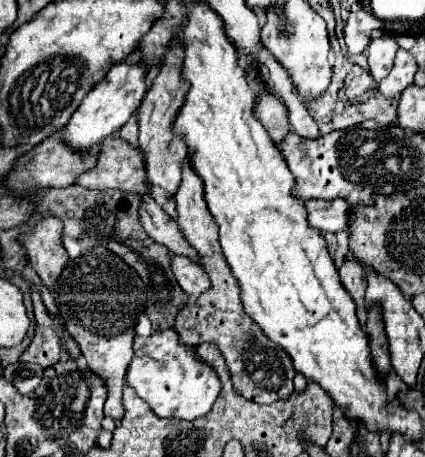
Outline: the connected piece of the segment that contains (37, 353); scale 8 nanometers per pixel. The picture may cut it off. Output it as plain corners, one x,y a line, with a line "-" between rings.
33,286
33,306
35,306
35,336
31,346
21,354
21,362
35,362
41,368
51,368
59,362
61,342
55,332
55,324
43,304
39,286

